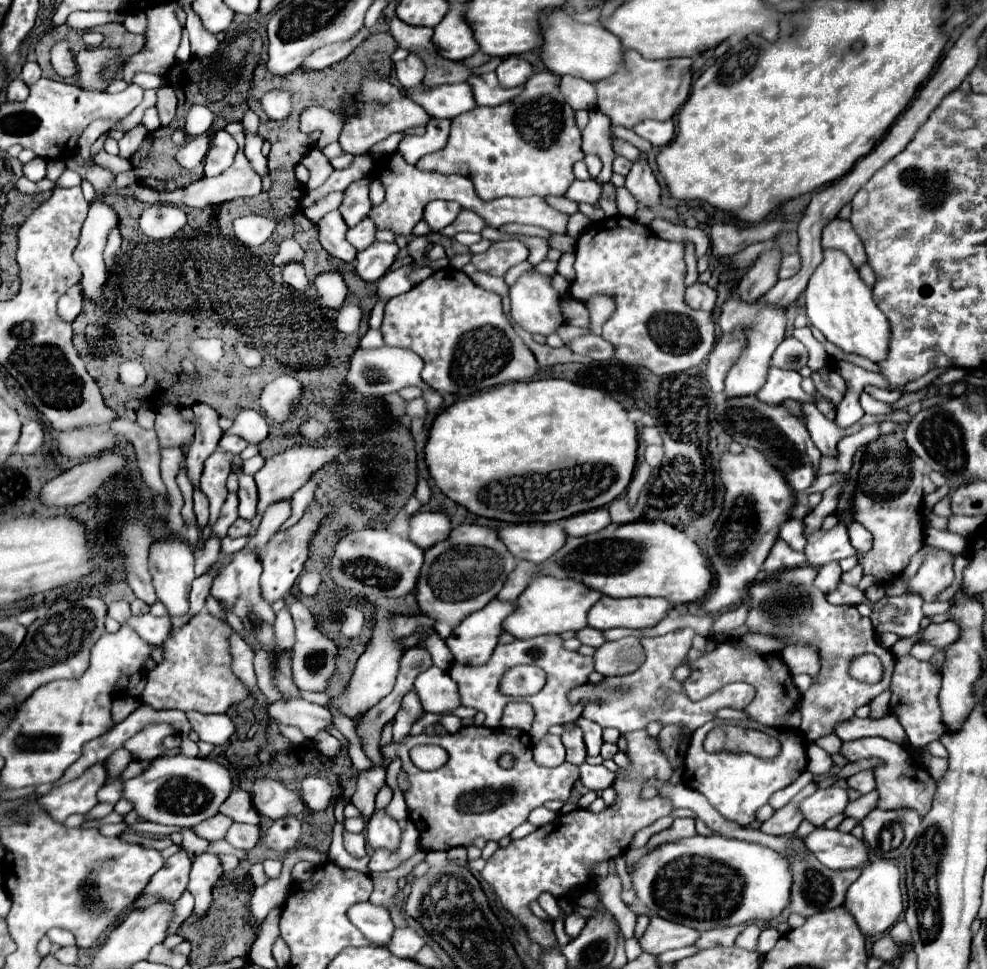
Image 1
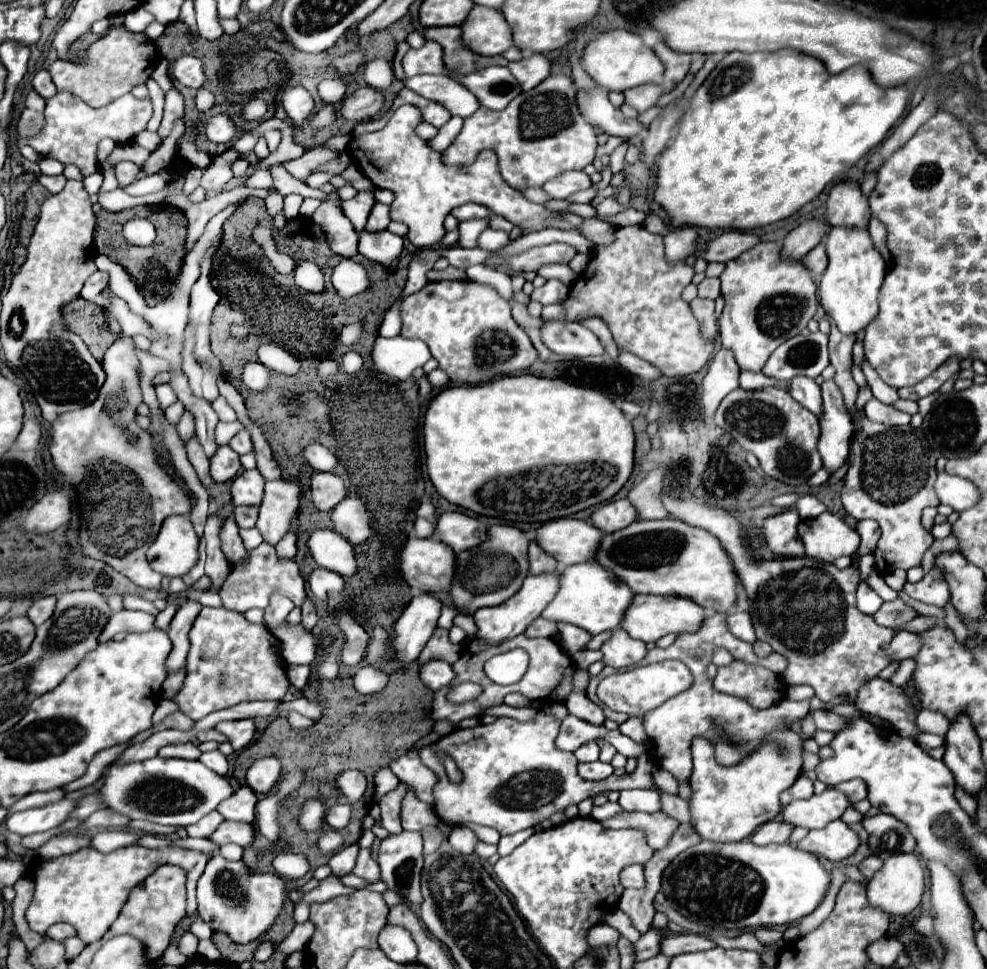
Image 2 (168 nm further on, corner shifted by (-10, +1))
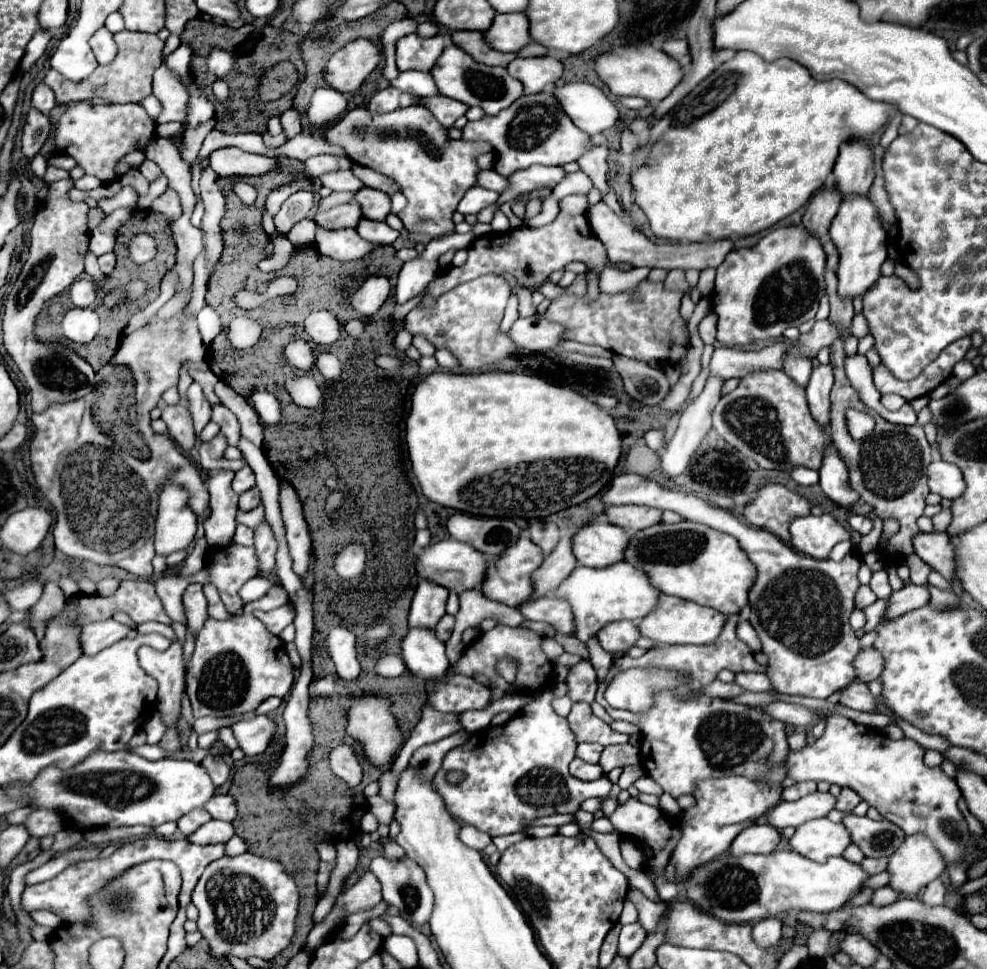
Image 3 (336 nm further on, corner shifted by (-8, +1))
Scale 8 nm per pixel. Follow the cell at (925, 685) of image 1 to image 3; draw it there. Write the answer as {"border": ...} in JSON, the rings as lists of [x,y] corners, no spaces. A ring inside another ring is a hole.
{"border":[[[864,683],[846,685],[840,691],[840,703],[850,709],[858,709],[858,711],[874,711],[876,707],[876,699],[870,695],[868,685]]]}

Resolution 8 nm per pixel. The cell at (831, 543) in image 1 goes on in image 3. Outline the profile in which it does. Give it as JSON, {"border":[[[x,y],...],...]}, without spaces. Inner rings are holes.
{"border":[[[808,515],[794,519],[790,525],[790,545],[814,559],[826,559],[832,547],[848,541],[850,533],[832,515]]]}

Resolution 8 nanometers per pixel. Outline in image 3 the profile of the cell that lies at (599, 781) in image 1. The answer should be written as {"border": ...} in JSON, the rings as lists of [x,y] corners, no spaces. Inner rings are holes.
{"border":[[[574,759],[570,763],[570,773],[574,777],[602,777],[602,767],[600,765],[592,765],[592,763],[586,763],[582,759]]]}

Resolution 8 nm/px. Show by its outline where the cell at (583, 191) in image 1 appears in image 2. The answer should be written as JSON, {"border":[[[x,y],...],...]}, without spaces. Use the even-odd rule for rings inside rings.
{"border":[[[568,171],[568,173],[562,173],[560,177],[548,181],[542,189],[554,199],[566,199],[576,191],[588,189],[590,185],[592,185],[592,181],[584,171]]]}

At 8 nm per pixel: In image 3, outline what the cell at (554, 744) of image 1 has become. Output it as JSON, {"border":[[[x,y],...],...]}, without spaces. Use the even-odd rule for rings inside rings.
{"border":[[[574,703],[570,715],[568,715],[570,727],[576,735],[576,741],[588,741],[588,743],[600,743],[600,745],[622,745],[628,743],[628,735],[612,731],[602,719],[598,719],[588,703]]]}

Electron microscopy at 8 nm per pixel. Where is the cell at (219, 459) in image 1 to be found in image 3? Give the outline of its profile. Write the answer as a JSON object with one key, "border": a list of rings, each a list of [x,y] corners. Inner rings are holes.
{"border":[[[218,433],[208,443],[200,443],[198,445],[198,463],[200,463],[200,467],[204,467],[208,471],[216,471],[216,469],[238,471],[238,469],[246,467],[244,459],[240,459],[240,461],[228,461],[228,459],[224,459],[222,453],[224,453],[226,447],[228,447],[228,443],[226,443],[226,437],[222,433]]]}

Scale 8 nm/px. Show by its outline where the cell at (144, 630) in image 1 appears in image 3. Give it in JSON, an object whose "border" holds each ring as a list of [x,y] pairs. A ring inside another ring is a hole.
{"border":[[[114,619],[88,623],[80,629],[82,655],[88,655],[88,657],[92,657],[94,653],[114,645],[120,639],[124,639],[124,625],[114,621]]]}

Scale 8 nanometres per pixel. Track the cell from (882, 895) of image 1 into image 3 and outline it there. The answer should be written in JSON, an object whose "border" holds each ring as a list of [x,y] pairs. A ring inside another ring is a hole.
{"border":[[[914,833],[894,851],[888,871],[892,873],[892,889],[914,895],[946,871],[946,861],[924,833]]]}

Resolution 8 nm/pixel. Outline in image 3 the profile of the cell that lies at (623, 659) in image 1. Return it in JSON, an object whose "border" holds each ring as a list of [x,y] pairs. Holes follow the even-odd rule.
{"border":[[[614,621],[598,631],[600,645],[608,653],[616,653],[616,655],[624,655],[636,643],[638,637],[640,633],[634,621]]]}

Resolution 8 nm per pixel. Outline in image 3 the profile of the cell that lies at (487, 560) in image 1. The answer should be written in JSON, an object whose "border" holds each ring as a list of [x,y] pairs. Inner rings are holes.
{"border":[[[522,535],[518,539],[518,543],[514,543],[512,547],[508,547],[502,555],[492,557],[490,565],[488,565],[488,577],[482,583],[482,591],[486,597],[506,603],[510,607],[518,607],[520,603],[524,603],[530,595],[532,595],[532,573],[538,569],[538,565],[542,565],[544,555],[542,549],[538,549],[538,545],[534,545],[528,535]]]}

